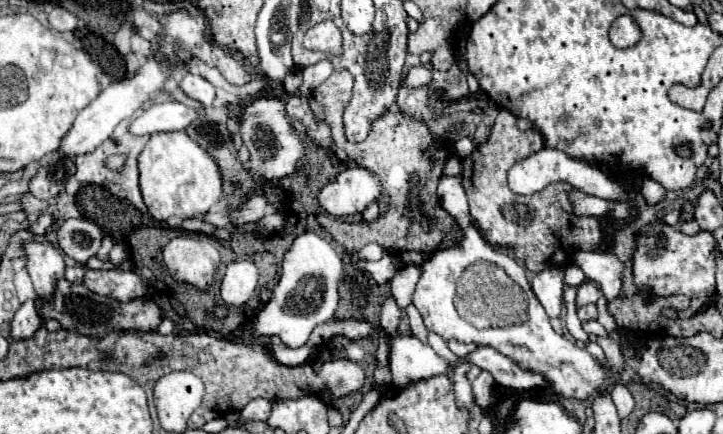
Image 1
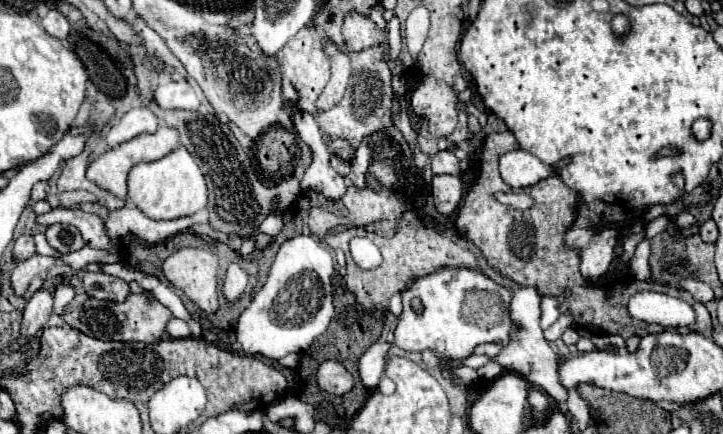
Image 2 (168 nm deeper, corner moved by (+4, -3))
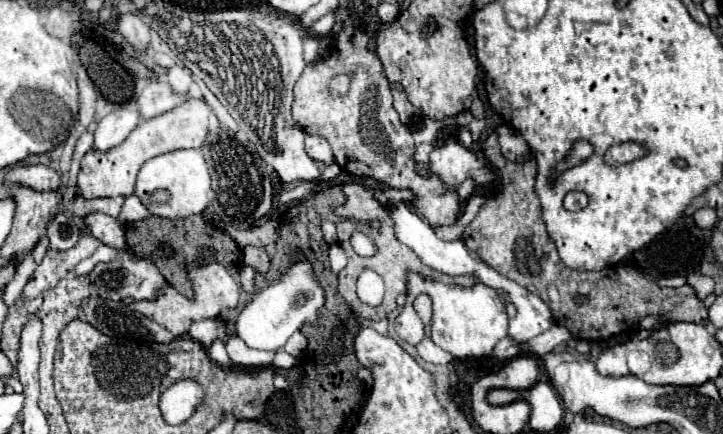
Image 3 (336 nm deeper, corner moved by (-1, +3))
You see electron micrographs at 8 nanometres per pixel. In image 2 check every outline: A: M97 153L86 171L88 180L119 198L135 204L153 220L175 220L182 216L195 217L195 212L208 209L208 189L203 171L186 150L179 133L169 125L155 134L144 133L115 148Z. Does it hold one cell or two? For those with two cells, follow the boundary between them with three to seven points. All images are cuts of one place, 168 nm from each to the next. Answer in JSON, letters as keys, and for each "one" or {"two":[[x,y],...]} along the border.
{"A":{"two":[[180,145],[177,145],[157,159],[136,163],[128,171],[126,197]]}}

